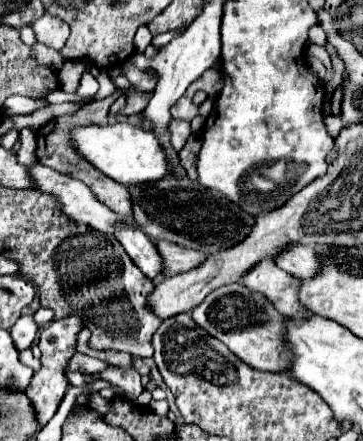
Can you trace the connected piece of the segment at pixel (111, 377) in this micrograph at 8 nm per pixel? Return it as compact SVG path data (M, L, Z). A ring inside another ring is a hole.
M109 366L107 370L91 376L87 382L93 382L95 378L101 378L101 380L107 380L111 382L111 385L122 387L122 390L126 394L126 398L129 401L136 401L138 396L143 392L143 386L141 386L141 376L135 368L117 368L117 366Z

